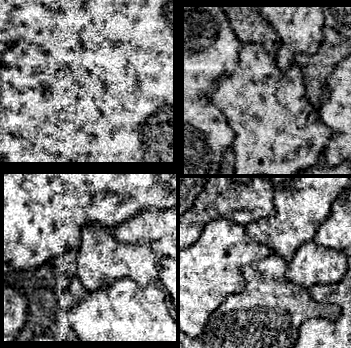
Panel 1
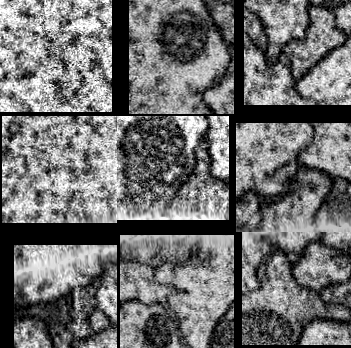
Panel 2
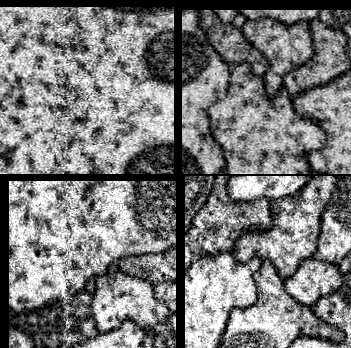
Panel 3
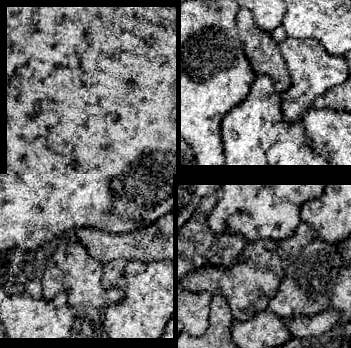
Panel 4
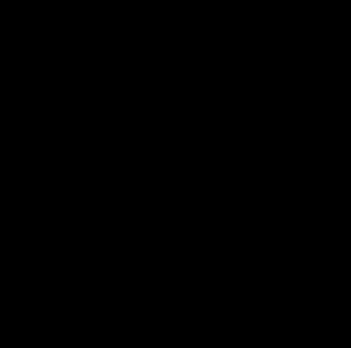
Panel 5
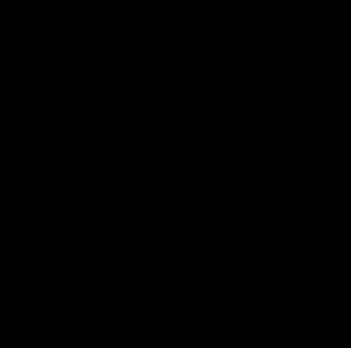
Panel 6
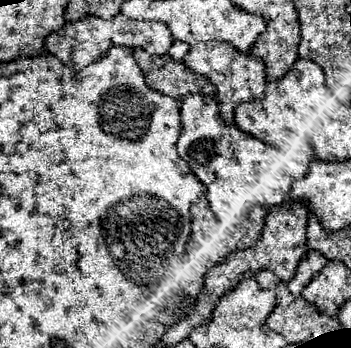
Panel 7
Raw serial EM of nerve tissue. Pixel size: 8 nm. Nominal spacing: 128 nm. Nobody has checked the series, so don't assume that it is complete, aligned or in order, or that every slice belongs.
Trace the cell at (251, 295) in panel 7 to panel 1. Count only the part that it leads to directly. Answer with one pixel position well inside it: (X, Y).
(196, 281)

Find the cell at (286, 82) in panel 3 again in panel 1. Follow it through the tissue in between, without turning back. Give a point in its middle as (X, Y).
(316, 68)

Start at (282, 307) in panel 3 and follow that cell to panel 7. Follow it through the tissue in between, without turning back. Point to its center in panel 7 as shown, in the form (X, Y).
(300, 322)

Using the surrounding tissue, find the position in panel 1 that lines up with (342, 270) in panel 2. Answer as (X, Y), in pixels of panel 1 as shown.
(331, 278)

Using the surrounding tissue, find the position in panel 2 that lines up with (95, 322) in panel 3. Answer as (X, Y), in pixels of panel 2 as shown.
(107, 328)

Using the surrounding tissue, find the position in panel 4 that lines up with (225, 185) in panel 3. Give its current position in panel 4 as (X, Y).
(213, 205)

